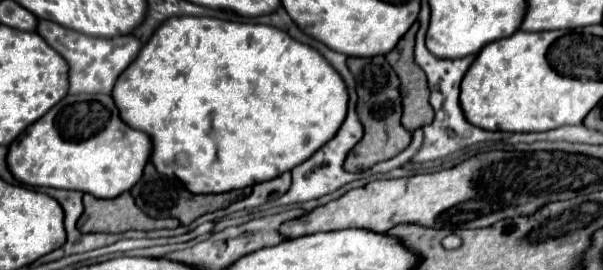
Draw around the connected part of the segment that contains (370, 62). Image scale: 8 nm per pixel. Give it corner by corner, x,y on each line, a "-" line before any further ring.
378,55
376,59
360,59
360,57
348,57
348,67
356,77
356,91
358,91
358,117
364,125
364,137
362,141
350,151
346,157
344,169
346,171
366,171
374,167
380,161
392,159
404,147
408,147
412,133
402,127
402,99
400,99
400,79
394,73
394,69
388,65
384,55

